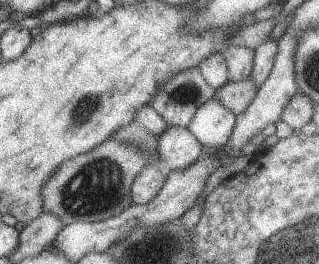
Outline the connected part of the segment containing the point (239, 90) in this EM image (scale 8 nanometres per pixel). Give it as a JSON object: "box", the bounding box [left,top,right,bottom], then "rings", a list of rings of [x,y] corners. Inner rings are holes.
{"box":[216,78,260,115],"rings":[[[245,78],[245,80],[230,81],[216,90],[216,98],[229,108],[235,115],[245,112],[255,100],[260,88],[255,86],[253,78]]]}

